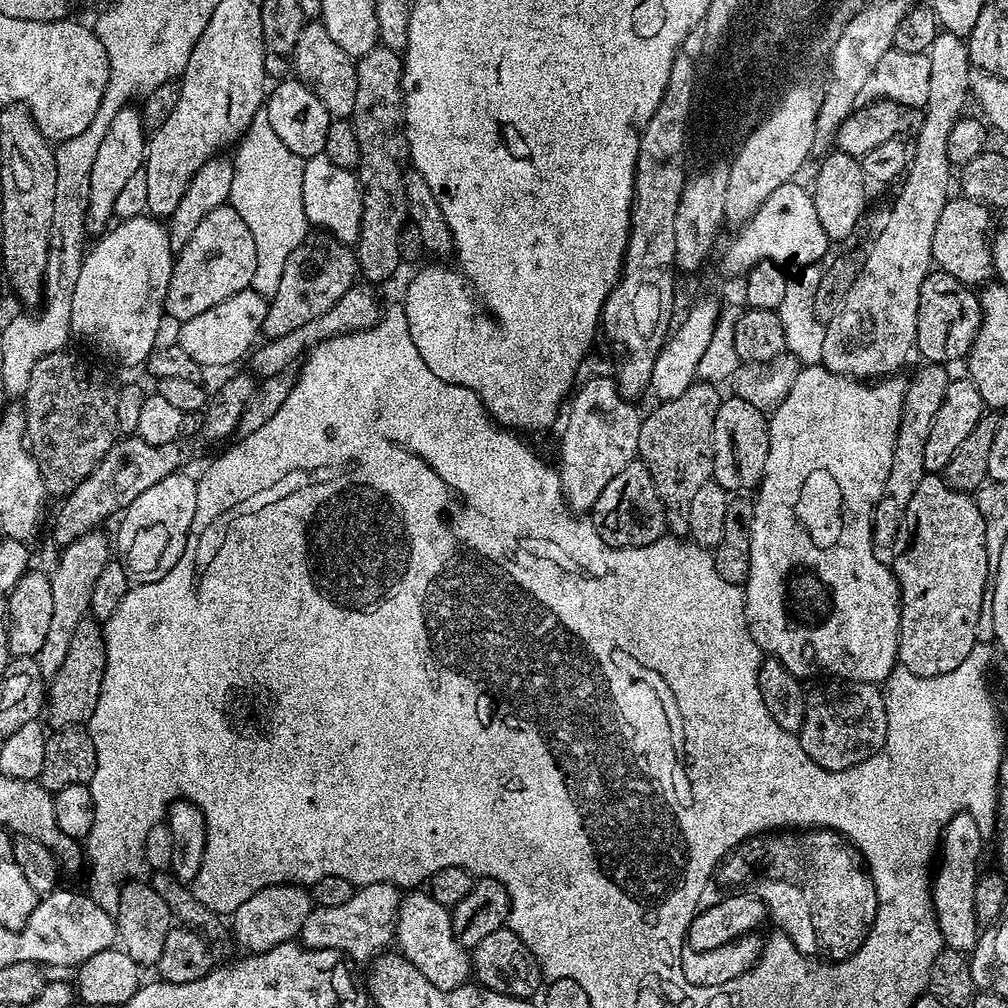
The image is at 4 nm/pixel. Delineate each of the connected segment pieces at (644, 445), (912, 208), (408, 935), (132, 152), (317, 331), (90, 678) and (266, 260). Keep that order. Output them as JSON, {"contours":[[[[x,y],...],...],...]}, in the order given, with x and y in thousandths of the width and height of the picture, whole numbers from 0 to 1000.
{"contours":[[[[709,380],[686,381],[681,391],[652,400],[652,405],[635,419],[633,452],[647,471],[662,527],[671,534],[683,532],[684,508],[688,490],[706,476],[708,415],[716,396],[713,387]]],[[[933,30],[920,53],[923,58],[923,97],[919,97],[915,108],[915,118],[908,132],[909,144],[904,144],[901,169],[892,184],[893,191],[881,210],[877,227],[866,236],[861,255],[856,255],[843,290],[827,315],[816,322],[813,360],[828,373],[840,373],[854,379],[880,375],[894,368],[893,364],[900,359],[901,352],[906,352],[909,343],[911,288],[915,288],[915,280],[921,275],[926,261],[927,228],[942,197],[940,182],[946,179],[940,161],[940,138],[942,129],[946,129],[954,117],[952,110],[956,102],[962,99],[959,43],[944,32]]],[[[409,883],[398,892],[397,902],[393,905],[391,933],[394,938],[397,936],[396,947],[403,949],[415,962],[419,962],[419,966],[423,966],[423,970],[427,970],[427,974],[431,974],[431,978],[435,978],[438,983],[445,984],[465,975],[466,948],[462,941],[453,936],[448,925],[447,904],[435,899],[435,895],[431,895],[431,891],[425,888],[424,884]]],[[[128,105],[117,109],[113,121],[105,129],[105,137],[97,147],[97,157],[89,169],[89,192],[85,199],[85,226],[99,232],[108,225],[107,217],[116,209],[125,181],[135,179],[145,162],[145,128],[140,108]]],[[[358,284],[349,285],[345,291],[335,297],[334,302],[329,307],[319,312],[318,314],[310,319],[304,319],[304,323],[292,327],[291,330],[284,331],[283,334],[259,340],[248,353],[251,369],[249,369],[249,372],[258,377],[263,377],[272,371],[289,366],[290,360],[293,362],[307,347],[328,338],[325,337],[328,333],[341,333],[344,329],[357,329],[360,325],[367,324],[368,321],[370,324],[375,317],[375,306],[373,310],[373,298],[364,290],[366,287],[361,286],[358,286]]],[[[84,613],[73,627],[62,663],[46,683],[46,718],[48,710],[49,723],[86,719],[87,713],[95,706],[97,692],[101,688],[104,665],[105,641],[102,626],[90,614]]],[[[265,110],[252,113],[248,125],[237,140],[230,168],[228,204],[252,232],[254,267],[249,289],[269,296],[277,287],[284,260],[298,246],[308,229],[308,221],[301,208],[301,169],[303,160],[293,155],[272,133]]]]}

